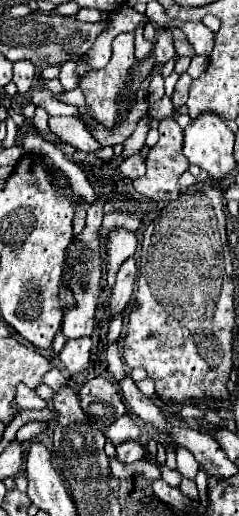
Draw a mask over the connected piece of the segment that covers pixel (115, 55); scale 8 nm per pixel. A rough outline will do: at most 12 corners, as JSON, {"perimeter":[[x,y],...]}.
{"perimeter":[[134,33],[112,42],[110,62],[88,72],[80,88],[90,114],[118,124],[134,58]]}

